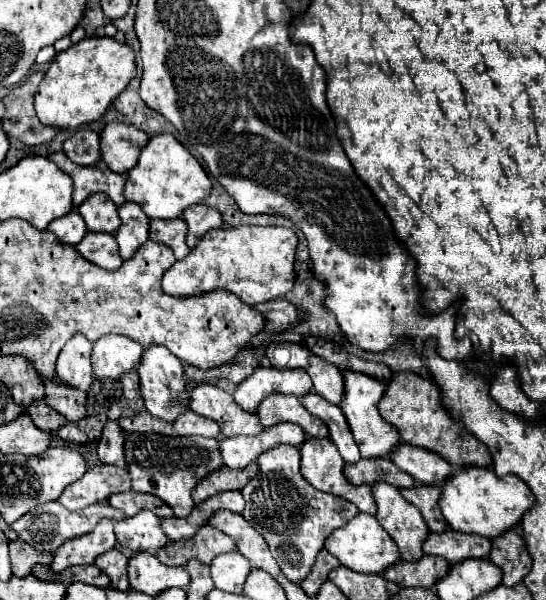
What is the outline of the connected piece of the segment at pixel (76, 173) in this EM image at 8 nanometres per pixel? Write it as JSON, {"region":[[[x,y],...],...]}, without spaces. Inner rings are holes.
{"region":[[[62,151],[52,153],[50,159],[74,179],[74,207],[78,207],[86,197],[100,191],[106,193],[116,203],[116,207],[126,203],[124,199],[126,175],[110,171],[104,161],[90,167],[82,167],[82,165],[72,163]]]}

